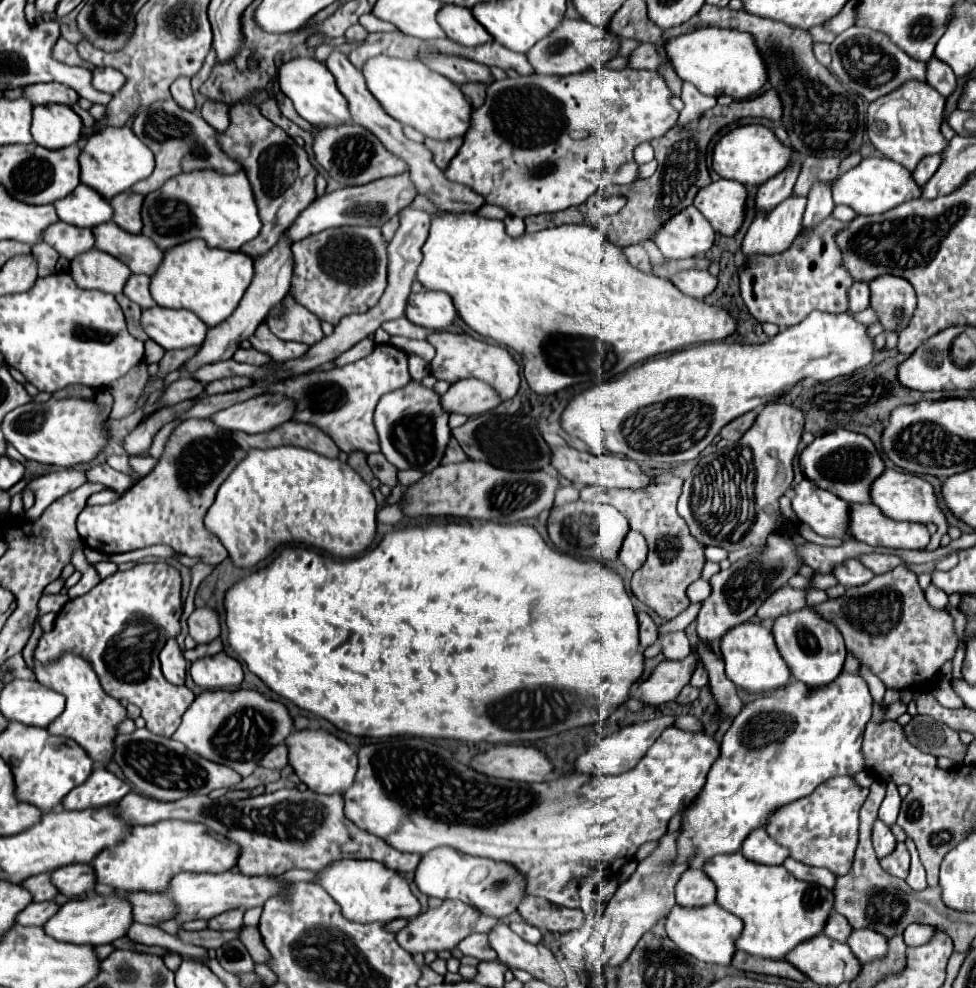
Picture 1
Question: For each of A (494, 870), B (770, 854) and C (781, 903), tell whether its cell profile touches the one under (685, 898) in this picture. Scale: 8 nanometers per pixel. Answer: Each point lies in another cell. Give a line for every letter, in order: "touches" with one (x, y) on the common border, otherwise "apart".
A: apart
B: apart
C: touches (712, 882)

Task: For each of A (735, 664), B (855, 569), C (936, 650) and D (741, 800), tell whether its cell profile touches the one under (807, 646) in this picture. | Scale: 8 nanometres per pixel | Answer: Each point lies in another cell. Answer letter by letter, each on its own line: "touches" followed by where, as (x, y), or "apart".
A: touches (779, 650)
B: apart
C: touches (833, 625)
D: touches (819, 686)

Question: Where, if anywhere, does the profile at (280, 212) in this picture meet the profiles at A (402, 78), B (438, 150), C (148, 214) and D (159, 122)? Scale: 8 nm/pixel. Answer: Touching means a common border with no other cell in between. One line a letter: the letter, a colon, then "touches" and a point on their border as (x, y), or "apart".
A: apart
B: apart
C: touches (256, 206)
D: touches (225, 152)

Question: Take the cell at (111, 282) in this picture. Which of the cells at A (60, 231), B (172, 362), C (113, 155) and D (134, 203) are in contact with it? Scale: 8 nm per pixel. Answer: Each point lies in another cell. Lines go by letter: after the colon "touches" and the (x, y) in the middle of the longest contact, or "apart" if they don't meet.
A: touches (81, 254)
B: apart
C: apart
D: apart

